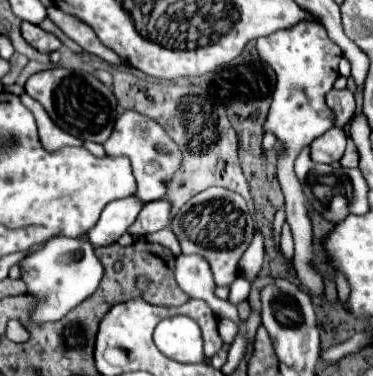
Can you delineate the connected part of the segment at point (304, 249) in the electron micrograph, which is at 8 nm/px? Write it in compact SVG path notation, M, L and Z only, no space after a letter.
M301 21L297 25L276 31L266 38L256 40L258 56L272 66L276 72L276 83L272 104L264 122L264 134L272 132L280 144L278 150L278 182L282 194L286 198L286 218L290 222L294 234L294 266L302 280L302 284L314 294L322 294L320 274L310 266L314 256L312 250L312 226L306 214L306 196L302 192L302 184L294 172L294 160L314 138L322 136L332 128L332 110L324 104L326 92L330 92L336 76L338 62L342 58L342 50L326 36L325 28L316 21Z

